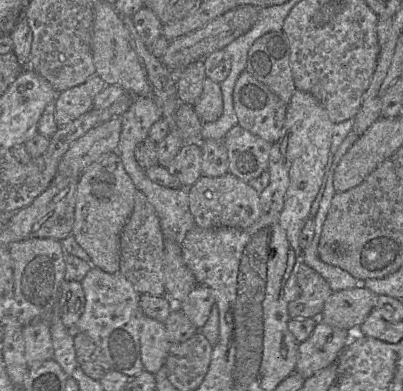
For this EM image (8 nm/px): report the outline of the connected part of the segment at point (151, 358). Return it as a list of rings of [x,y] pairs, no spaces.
[[[145,316],[140,328],[141,361],[145,371],[155,374],[161,369],[170,345],[164,324]]]

